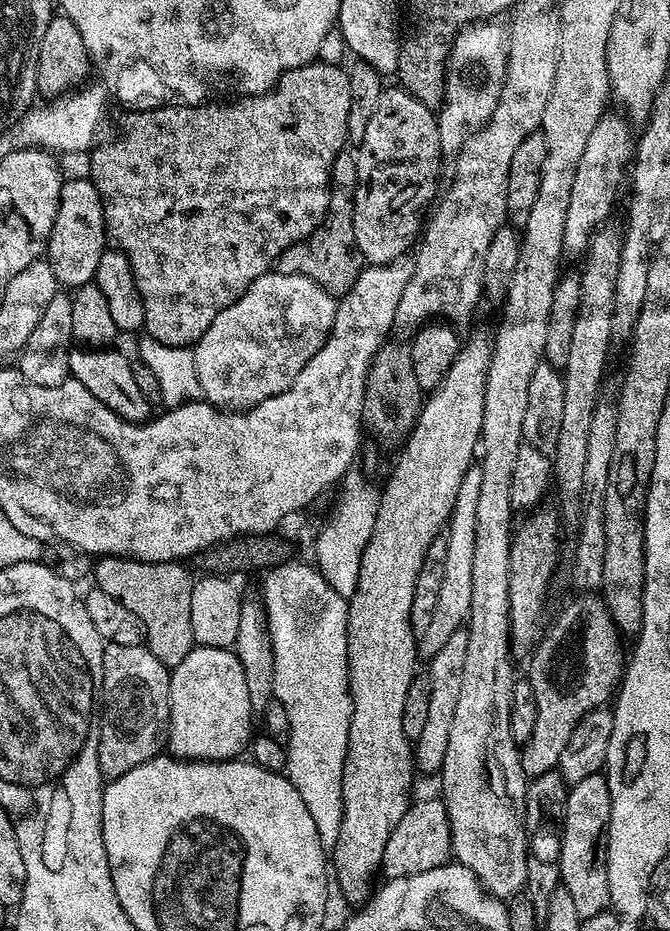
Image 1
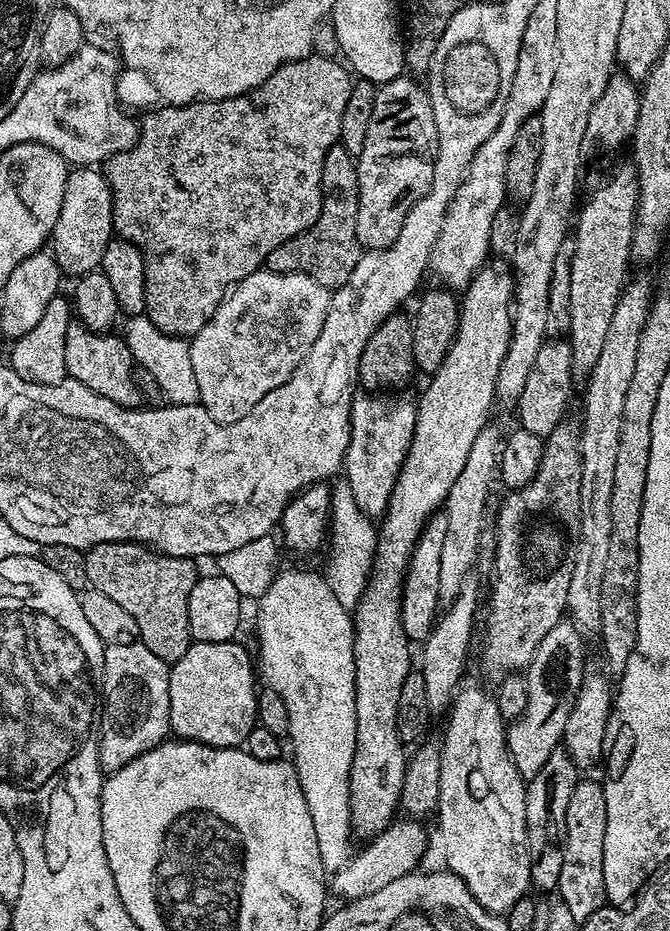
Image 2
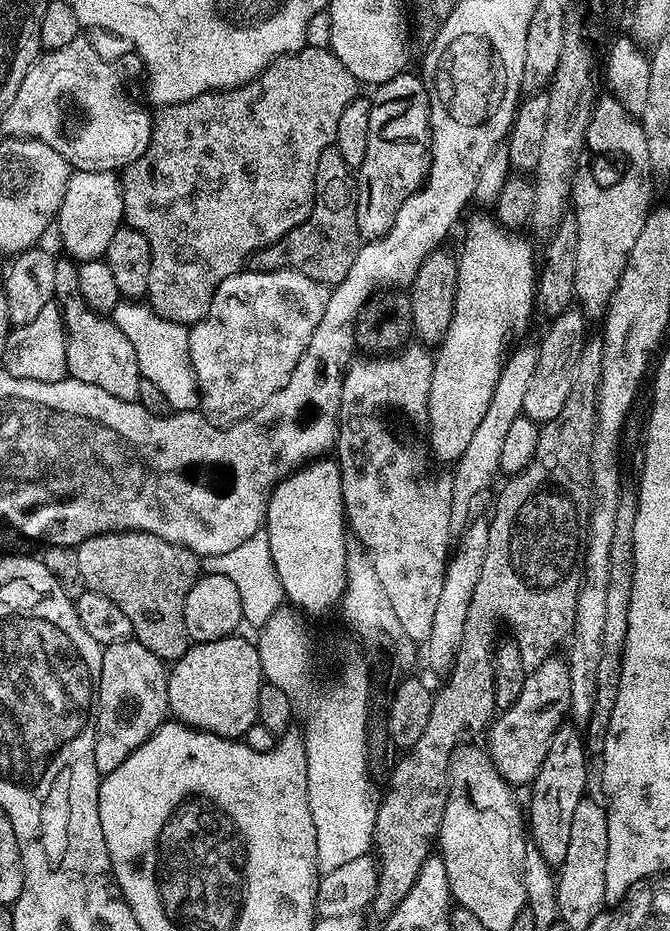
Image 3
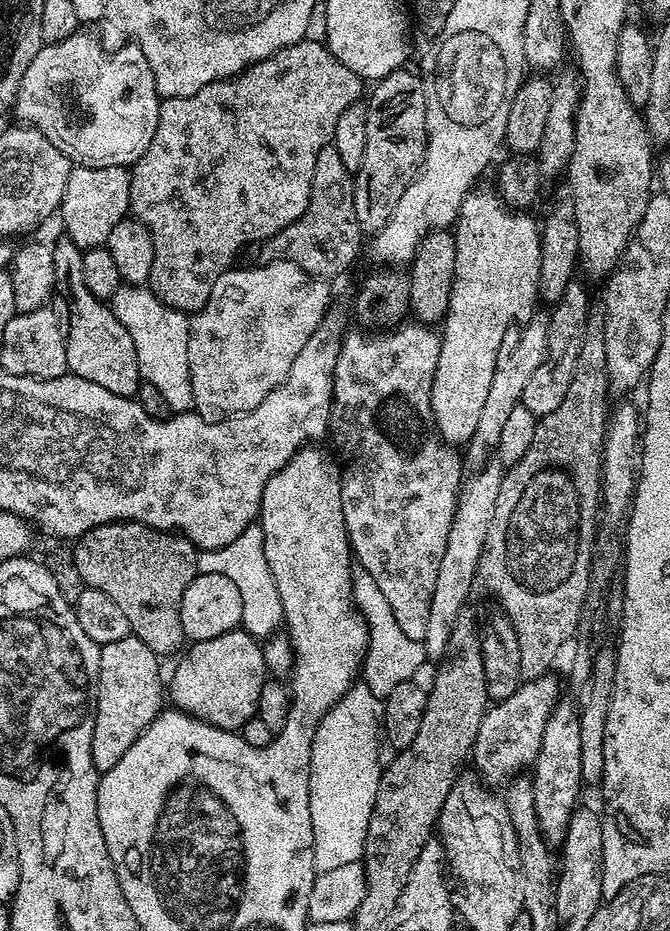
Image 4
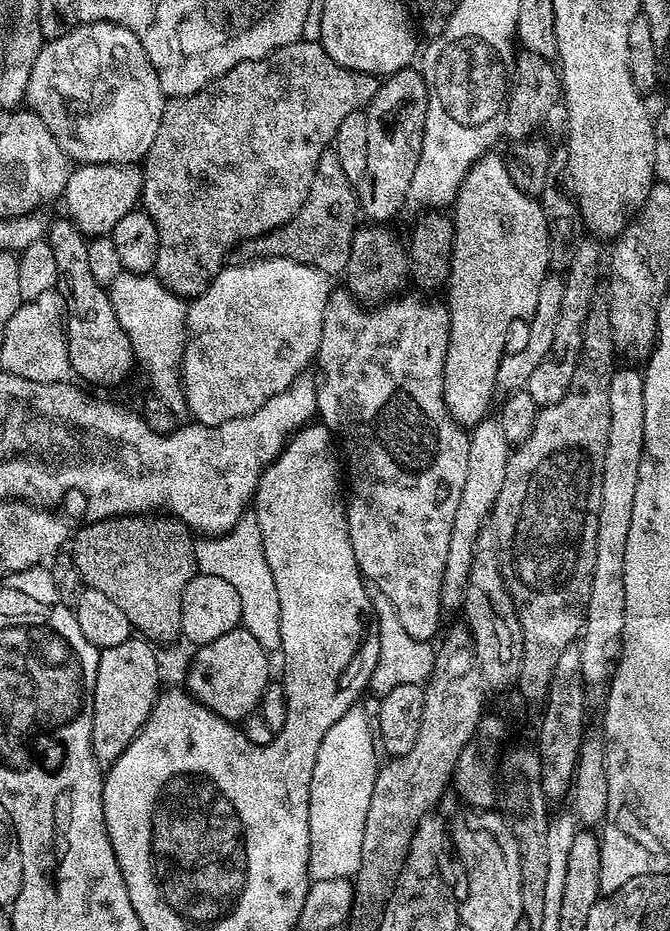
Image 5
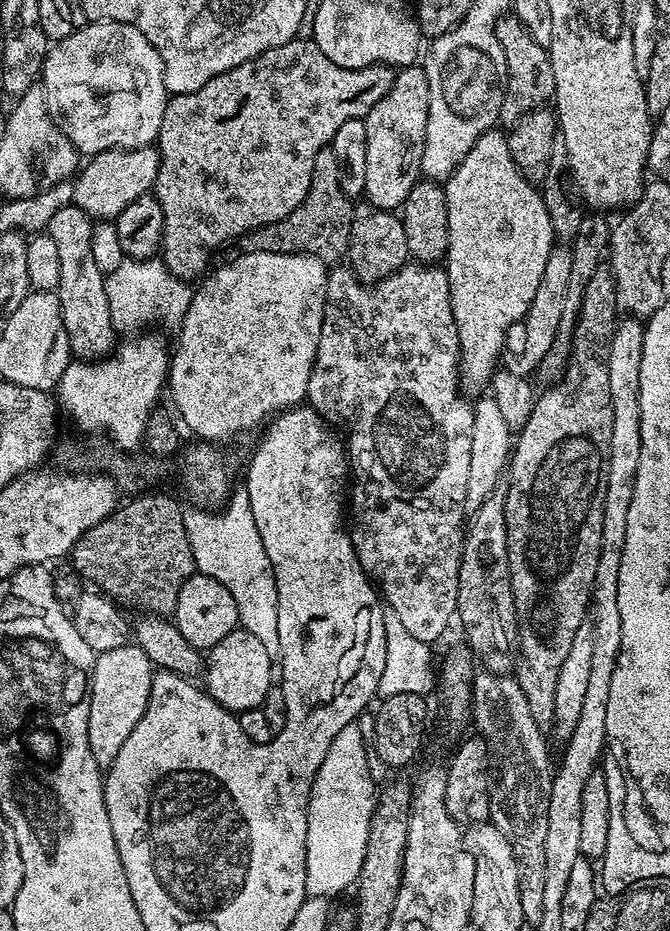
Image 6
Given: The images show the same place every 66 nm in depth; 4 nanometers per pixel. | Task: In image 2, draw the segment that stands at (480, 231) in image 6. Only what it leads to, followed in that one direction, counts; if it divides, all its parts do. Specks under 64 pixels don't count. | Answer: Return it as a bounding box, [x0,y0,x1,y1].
[350,266,514,838]

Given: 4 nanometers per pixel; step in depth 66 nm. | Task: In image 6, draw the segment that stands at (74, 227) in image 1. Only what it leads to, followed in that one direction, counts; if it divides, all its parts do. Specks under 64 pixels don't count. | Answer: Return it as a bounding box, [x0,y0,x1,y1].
[72,146,160,221]

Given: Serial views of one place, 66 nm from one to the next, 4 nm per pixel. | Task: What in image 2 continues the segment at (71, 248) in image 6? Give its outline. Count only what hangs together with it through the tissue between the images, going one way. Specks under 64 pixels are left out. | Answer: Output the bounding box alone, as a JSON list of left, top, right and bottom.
[66,322,142,408]

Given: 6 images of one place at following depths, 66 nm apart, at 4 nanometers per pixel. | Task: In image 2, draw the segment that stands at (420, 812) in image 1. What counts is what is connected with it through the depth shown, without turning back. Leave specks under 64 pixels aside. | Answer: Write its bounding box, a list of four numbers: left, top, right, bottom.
[330,818,428,902]

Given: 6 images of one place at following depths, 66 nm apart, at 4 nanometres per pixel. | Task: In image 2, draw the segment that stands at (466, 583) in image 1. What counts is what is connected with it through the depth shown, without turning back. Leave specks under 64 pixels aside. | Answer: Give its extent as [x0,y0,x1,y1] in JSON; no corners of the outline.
[438,422,502,610]

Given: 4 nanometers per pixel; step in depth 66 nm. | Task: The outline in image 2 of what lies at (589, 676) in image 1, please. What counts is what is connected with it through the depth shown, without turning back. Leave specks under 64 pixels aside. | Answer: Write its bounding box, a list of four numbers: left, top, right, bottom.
[507,622,584,781]

